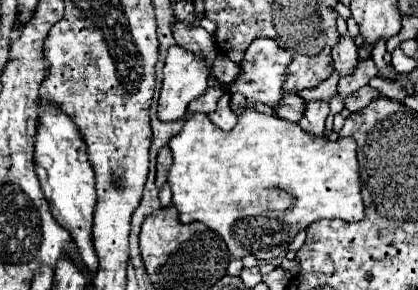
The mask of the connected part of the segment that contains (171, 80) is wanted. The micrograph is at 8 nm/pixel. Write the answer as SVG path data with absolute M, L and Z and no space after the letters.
M178 46L168 48L164 78L158 98L158 118L162 122L176 122L186 116L188 102L198 98L206 88L206 68L192 52Z

